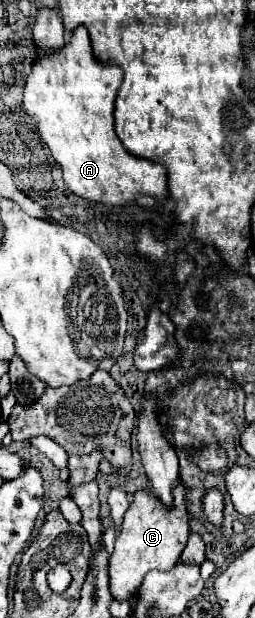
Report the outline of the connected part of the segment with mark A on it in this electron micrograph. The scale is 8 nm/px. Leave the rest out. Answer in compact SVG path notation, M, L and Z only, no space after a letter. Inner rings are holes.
M83 26L69 36L67 46L61 50L51 54L37 50L37 54L39 60L27 76L23 108L37 122L41 140L63 168L65 186L79 198L109 204L111 208L125 208L139 196L149 196L161 206L169 196L165 166L129 154L115 134L113 110L123 70L117 64L101 62L93 54Z

